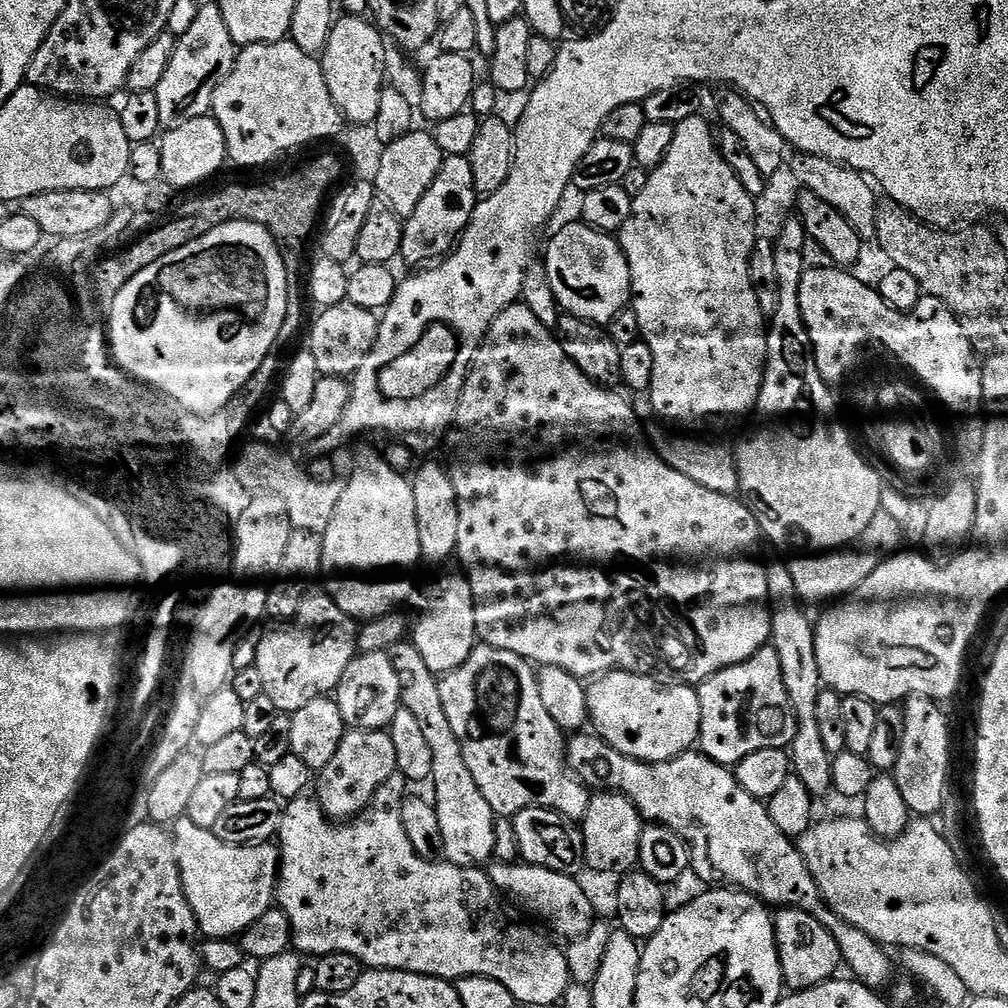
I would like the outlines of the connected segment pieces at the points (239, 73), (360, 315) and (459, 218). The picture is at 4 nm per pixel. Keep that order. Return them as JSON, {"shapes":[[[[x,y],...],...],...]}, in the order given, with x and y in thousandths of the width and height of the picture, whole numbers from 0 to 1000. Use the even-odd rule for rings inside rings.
{"shapes":[[[[290,39],[273,40],[270,44],[241,45],[224,74],[226,76],[214,88],[209,88],[208,111],[223,133],[225,158],[236,166],[258,167],[289,147],[298,147],[309,139],[338,134],[339,112],[331,97],[327,97],[327,89],[323,89],[323,77],[317,68],[316,59],[301,52]]],[[[342,300],[320,307],[316,313],[310,321],[310,330],[306,333],[305,348],[312,351],[312,359],[318,373],[348,374],[357,366],[359,359],[363,359],[367,347],[371,347],[371,339],[377,326],[374,311]]],[[[443,154],[435,169],[435,177],[427,181],[423,192],[419,192],[419,200],[411,204],[411,212],[401,218],[396,257],[405,262],[421,264],[443,254],[463,228],[473,201],[467,158],[463,154]]]]}

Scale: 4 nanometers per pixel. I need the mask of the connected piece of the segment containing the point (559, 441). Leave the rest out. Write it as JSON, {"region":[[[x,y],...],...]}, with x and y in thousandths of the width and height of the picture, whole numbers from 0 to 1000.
{"region":[[[519,300],[510,301],[502,308],[498,308],[498,312],[494,312],[494,315],[490,315],[490,319],[486,323],[483,333],[480,335],[480,340],[472,348],[472,354],[468,356],[468,364],[464,367],[464,374],[460,380],[460,386],[454,395],[454,407],[452,408],[450,418],[450,428],[447,430],[450,439],[468,440],[460,448],[460,452],[464,456],[456,456],[452,461],[447,461],[446,467],[448,469],[448,477],[450,478],[450,490],[454,490],[454,542],[452,543],[451,555],[453,557],[456,556],[457,561],[455,560],[455,563],[458,564],[460,570],[463,571],[466,577],[466,585],[470,589],[472,629],[479,638],[490,641],[494,645],[506,645],[506,649],[514,649],[529,660],[554,661],[558,665],[562,665],[565,669],[576,673],[594,673],[601,667],[612,665],[617,667],[632,667],[634,671],[651,671],[653,667],[651,662],[655,659],[655,650],[659,650],[671,662],[671,667],[675,670],[672,672],[678,678],[693,681],[699,675],[704,674],[708,668],[715,667],[717,663],[723,663],[732,657],[740,657],[740,653],[752,649],[752,645],[759,642],[765,636],[766,622],[764,621],[762,582],[760,581],[762,564],[759,557],[756,558],[750,553],[750,547],[753,546],[754,540],[756,541],[754,519],[750,516],[749,508],[746,507],[745,503],[737,495],[731,494],[730,492],[712,490],[708,486],[702,486],[700,482],[694,482],[688,475],[681,474],[681,470],[673,470],[673,466],[669,466],[669,462],[662,460],[659,453],[655,451],[654,447],[648,441],[646,444],[635,434],[635,421],[631,418],[631,409],[623,402],[622,395],[614,393],[613,390],[607,388],[611,387],[591,380],[591,378],[587,377],[573,365],[571,360],[562,351],[562,347],[558,347],[555,332],[549,326],[542,324],[533,315],[532,309],[525,306],[523,302]]]}

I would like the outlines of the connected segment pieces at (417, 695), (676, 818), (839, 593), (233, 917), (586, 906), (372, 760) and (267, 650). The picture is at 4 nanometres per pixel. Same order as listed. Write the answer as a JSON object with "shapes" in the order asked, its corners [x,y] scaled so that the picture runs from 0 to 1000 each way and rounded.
{"shapes":[[[[408,637],[391,640],[387,650],[391,669],[395,669],[397,700],[407,704],[407,708],[411,708],[419,729],[427,739],[427,749],[431,752],[427,781],[429,781],[428,789],[431,791],[435,816],[438,822],[438,832],[442,835],[440,853],[459,861],[483,858],[489,852],[491,843],[493,811],[488,805],[486,796],[478,792],[478,784],[474,784],[474,776],[470,776],[470,768],[466,768],[466,760],[462,760],[462,752],[458,752],[458,740],[438,700],[434,668],[429,667],[427,661],[423,661],[419,649],[415,649],[415,645]]],[[[571,728],[563,735],[563,761],[587,784],[615,786],[635,805],[640,814],[656,817],[669,823],[683,836],[685,842],[685,861],[698,879],[711,881],[729,881],[735,885],[744,885],[754,890],[759,897],[771,902],[791,901],[815,915],[819,923],[831,935],[833,946],[839,960],[853,975],[866,982],[876,981],[876,976],[885,968],[885,952],[880,948],[872,933],[855,927],[846,917],[839,916],[831,907],[827,907],[818,897],[812,883],[812,875],[804,867],[800,855],[796,851],[793,840],[772,819],[768,819],[768,812],[764,812],[759,795],[748,792],[736,784],[730,774],[729,765],[719,759],[705,754],[693,744],[678,746],[673,752],[642,758],[639,754],[630,754],[613,744],[609,744],[602,736],[590,728]]],[[[874,506],[867,510],[867,518],[858,526],[855,533],[856,539],[865,540],[865,544],[853,544],[854,542],[845,542],[840,546],[822,546],[816,550],[794,550],[790,557],[782,560],[784,569],[788,572],[788,581],[792,581],[792,589],[795,596],[806,599],[817,599],[832,596],[834,593],[840,593],[845,590],[845,586],[867,565],[874,558],[874,550],[885,550],[892,540],[895,540],[895,519],[890,514],[885,514],[883,510]]],[[[186,808],[180,810],[174,817],[170,818],[169,828],[171,830],[171,838],[173,839],[173,851],[177,855],[177,863],[181,871],[181,883],[185,887],[185,895],[192,907],[194,920],[199,930],[207,933],[229,933],[237,930],[238,926],[243,925],[248,919],[252,919],[252,915],[256,915],[256,911],[260,911],[260,907],[264,907],[266,902],[271,900],[274,892],[274,870],[278,867],[278,842],[273,836],[225,837],[224,835],[220,835],[220,831],[213,829],[207,822],[192,819],[192,815],[188,815]]],[[[492,855],[483,862],[483,866],[493,885],[505,885],[514,896],[521,897],[526,904],[537,905],[544,912],[546,920],[561,921],[565,927],[564,930],[570,931],[582,925],[589,916],[587,893],[575,882],[574,872],[519,855]]],[[[358,722],[345,724],[342,725],[331,752],[327,752],[327,756],[323,756],[323,760],[316,763],[315,773],[312,778],[312,790],[326,811],[341,815],[352,810],[354,806],[358,806],[371,792],[375,783],[392,769],[394,765],[391,736],[384,724]]],[[[307,582],[294,612],[270,621],[262,632],[257,632],[252,661],[260,672],[262,689],[272,696],[275,707],[295,706],[304,696],[332,688],[339,669],[343,669],[343,661],[355,650],[354,626],[354,616],[338,605],[320,582]]]]}

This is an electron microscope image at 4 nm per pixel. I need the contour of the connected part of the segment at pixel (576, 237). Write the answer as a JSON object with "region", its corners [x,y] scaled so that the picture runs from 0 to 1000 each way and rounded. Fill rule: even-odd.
{"region":[[[572,220],[556,226],[544,242],[544,251],[538,255],[552,300],[561,311],[602,323],[627,297],[627,273],[623,257],[615,247],[610,233],[594,230],[592,226]]]}

